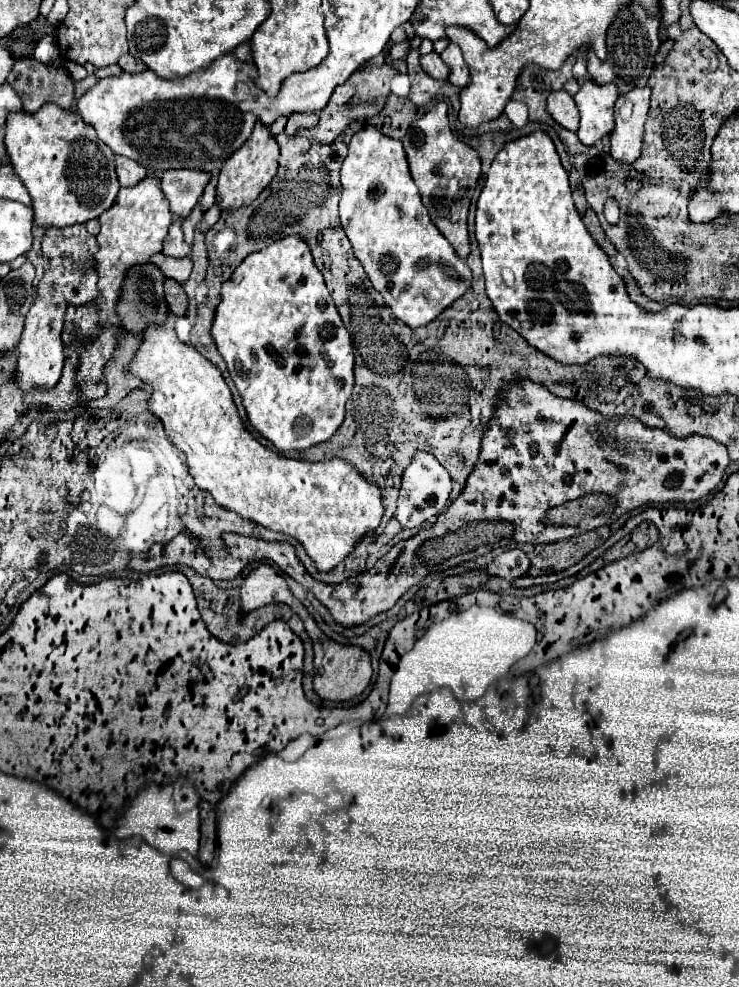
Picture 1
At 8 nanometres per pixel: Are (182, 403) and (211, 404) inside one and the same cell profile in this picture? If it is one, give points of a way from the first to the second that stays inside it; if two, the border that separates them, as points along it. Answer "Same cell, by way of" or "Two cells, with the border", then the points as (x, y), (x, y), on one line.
Same cell, by way of (196, 395)

